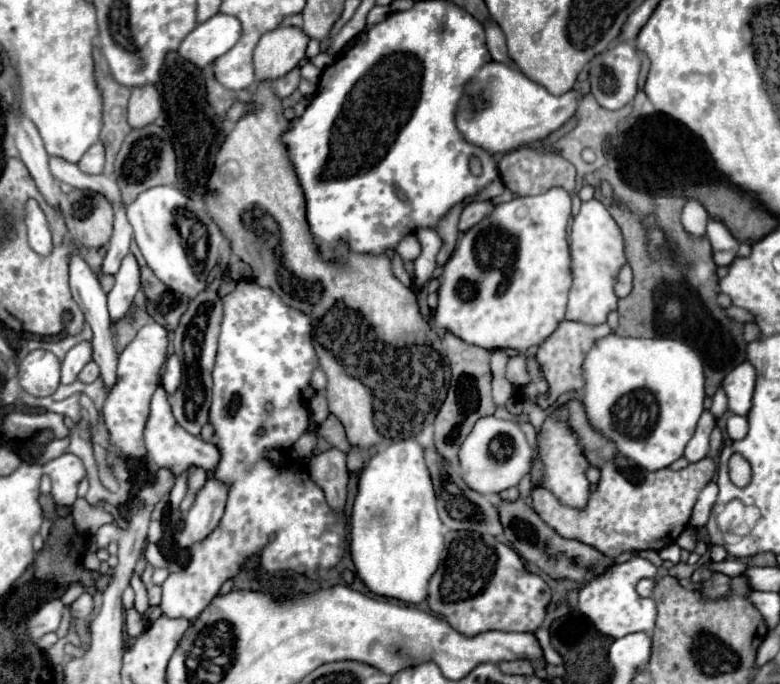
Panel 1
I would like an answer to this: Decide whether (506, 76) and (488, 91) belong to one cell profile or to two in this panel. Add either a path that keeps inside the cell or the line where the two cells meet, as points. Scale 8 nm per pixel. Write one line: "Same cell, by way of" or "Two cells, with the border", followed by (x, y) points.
Same cell, by way of (501, 87)

